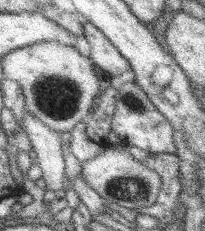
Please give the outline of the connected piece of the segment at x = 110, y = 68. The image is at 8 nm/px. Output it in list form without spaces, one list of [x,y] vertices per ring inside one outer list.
[[[84,22],[82,27],[83,35],[92,49],[90,50],[89,60],[92,61],[92,64],[96,64],[98,68],[102,68],[103,75],[116,82],[117,76],[131,69],[129,62],[95,26]]]

